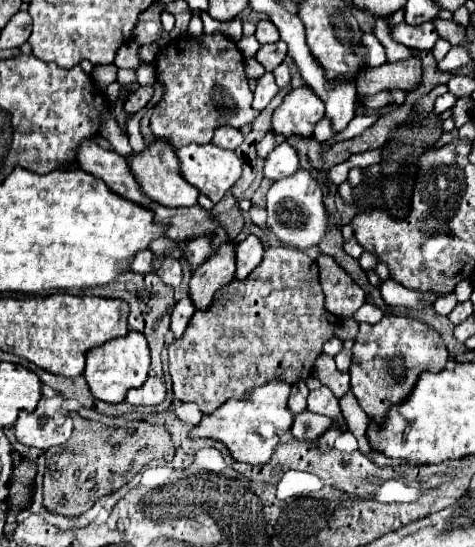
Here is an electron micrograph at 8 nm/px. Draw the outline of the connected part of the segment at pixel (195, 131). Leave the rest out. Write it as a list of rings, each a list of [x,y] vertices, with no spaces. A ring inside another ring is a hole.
[[[186,35],[170,41],[156,59],[156,79],[164,87],[164,99],[154,107],[150,129],[156,139],[164,139],[178,149],[190,143],[206,145],[218,125],[250,125],[258,115],[252,109],[244,55],[224,35]]]

